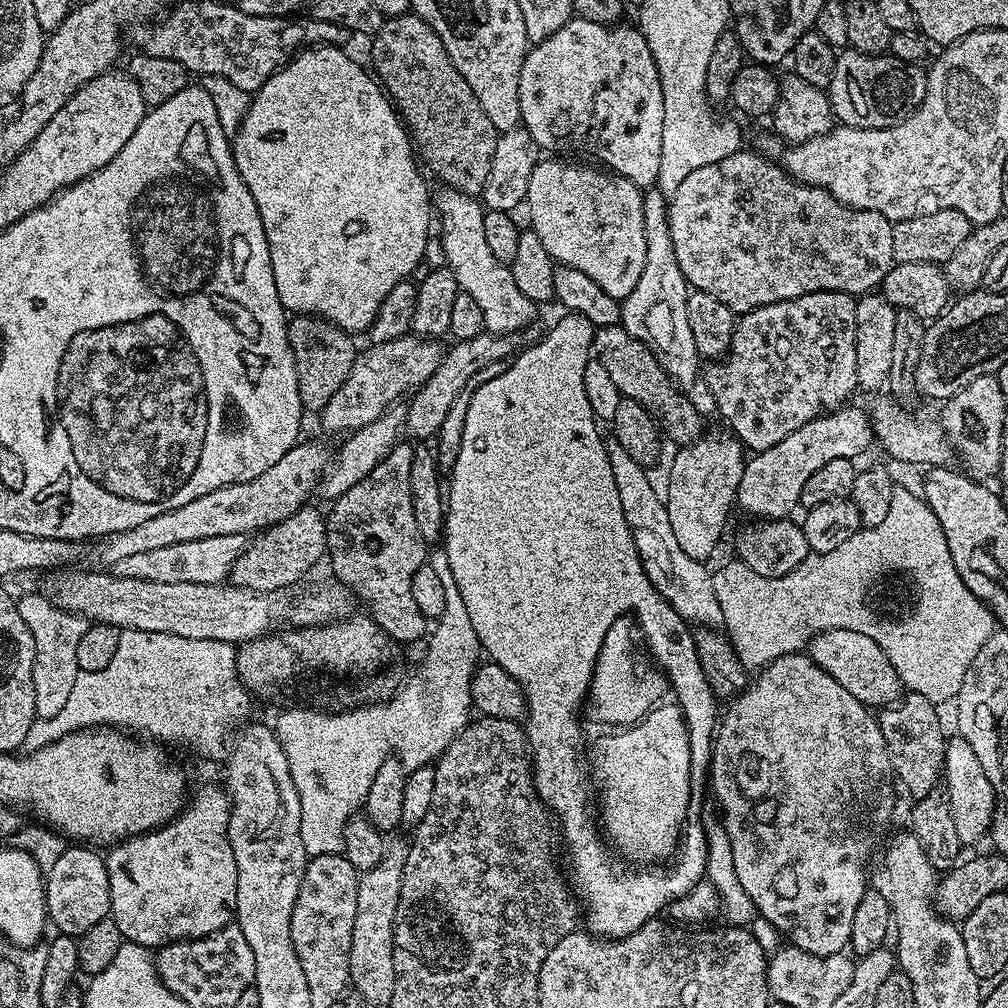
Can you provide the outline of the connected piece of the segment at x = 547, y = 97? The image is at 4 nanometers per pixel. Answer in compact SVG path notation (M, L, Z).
M579 18L569 20L562 30L555 32L546 40L533 43L522 62L522 74L518 78L518 102L520 103L521 125L534 138L534 142L548 154L564 154L560 152L585 152L593 156L605 169L617 176L624 176L634 182L641 190L648 190L656 184L658 166L662 166L662 82L658 78L658 66L654 62L654 54L650 54L650 46L646 42L643 31L639 27L620 28L607 24L595 24Z

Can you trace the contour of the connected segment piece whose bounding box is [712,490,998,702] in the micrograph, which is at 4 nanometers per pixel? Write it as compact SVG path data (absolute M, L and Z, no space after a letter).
M897 491L896 497L890 502L890 514L886 514L886 519L881 524L873 528L861 527L859 532L846 538L846 542L834 546L834 550L809 554L798 567L790 570L790 574L785 576L766 578L762 574L754 574L754 570L747 568L743 562L735 563L724 564L720 569L715 569L712 572L712 581L714 582L714 594L718 598L718 606L722 606L723 631L728 639L736 645L738 658L748 670L759 670L765 664L795 652L803 653L809 647L812 637L820 632L852 630L855 633L866 634L867 637L876 641L878 646L882 648L882 654L889 659L890 665L894 666L898 678L908 692L917 692L930 698L933 702L941 702L940 700L952 702L962 690L966 670L970 670L978 650L982 650L986 638L990 638L998 628L996 617L993 616L992 611L978 597L970 594L970 590L966 590L966 582L962 582L962 578L958 578L958 570L954 570L954 558L950 558L950 546L946 546L946 534L942 534L942 526L938 522L938 518L934 518L934 510L930 510L923 495L917 493L915 496L912 492Z

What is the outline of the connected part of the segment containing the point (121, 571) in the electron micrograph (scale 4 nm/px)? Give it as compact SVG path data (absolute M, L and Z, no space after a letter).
M226 534L222 538L198 538L198 542L178 542L174 546L161 546L158 550L146 550L143 554L122 558L122 562L110 565L110 571L113 576L142 578L150 582L218 584L231 577L234 562L244 553L245 547L245 537L238 534Z

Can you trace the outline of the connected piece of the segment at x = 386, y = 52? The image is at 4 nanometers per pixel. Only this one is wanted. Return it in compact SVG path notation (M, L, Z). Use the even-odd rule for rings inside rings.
M405 14L387 17L376 35L371 37L370 44L372 44L371 71L402 117L402 123L414 141L415 151L423 167L425 169L428 167L444 183L445 189L461 192L466 196L479 197L490 174L498 133L494 122L486 118L486 110L478 106L474 90L466 86L466 78L462 78L454 62L450 62L450 54L446 54L442 38L421 16Z

